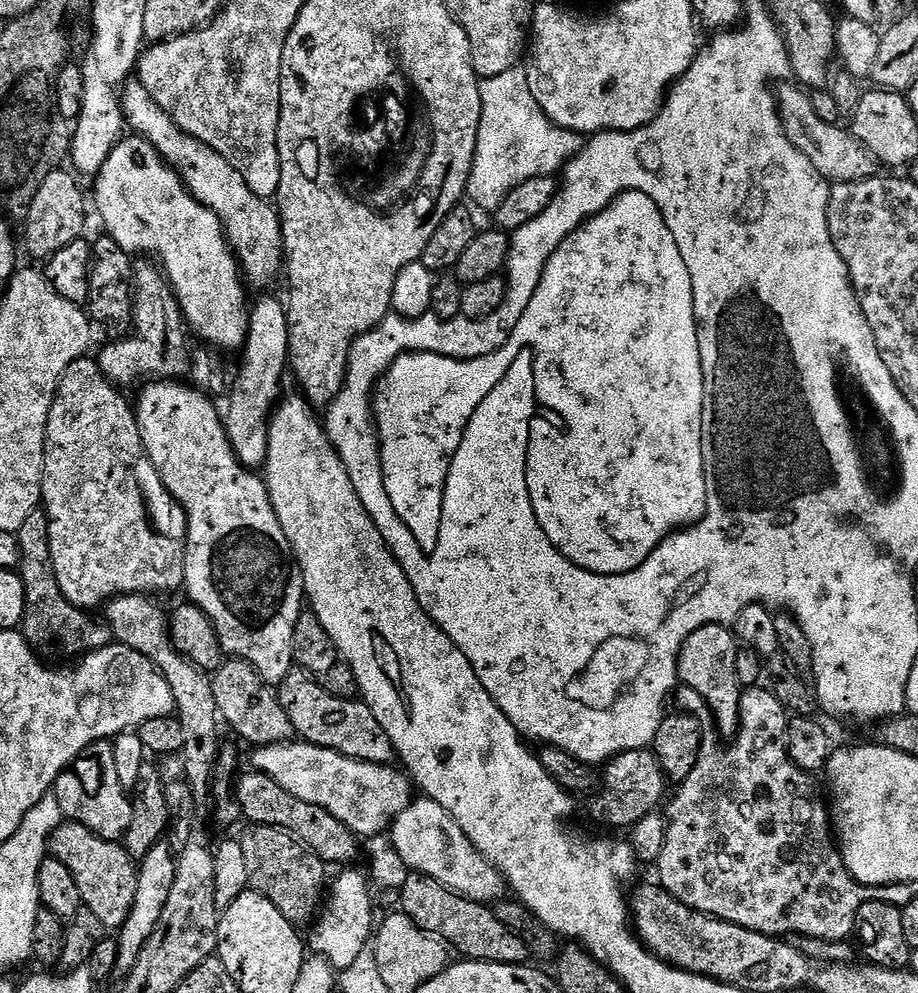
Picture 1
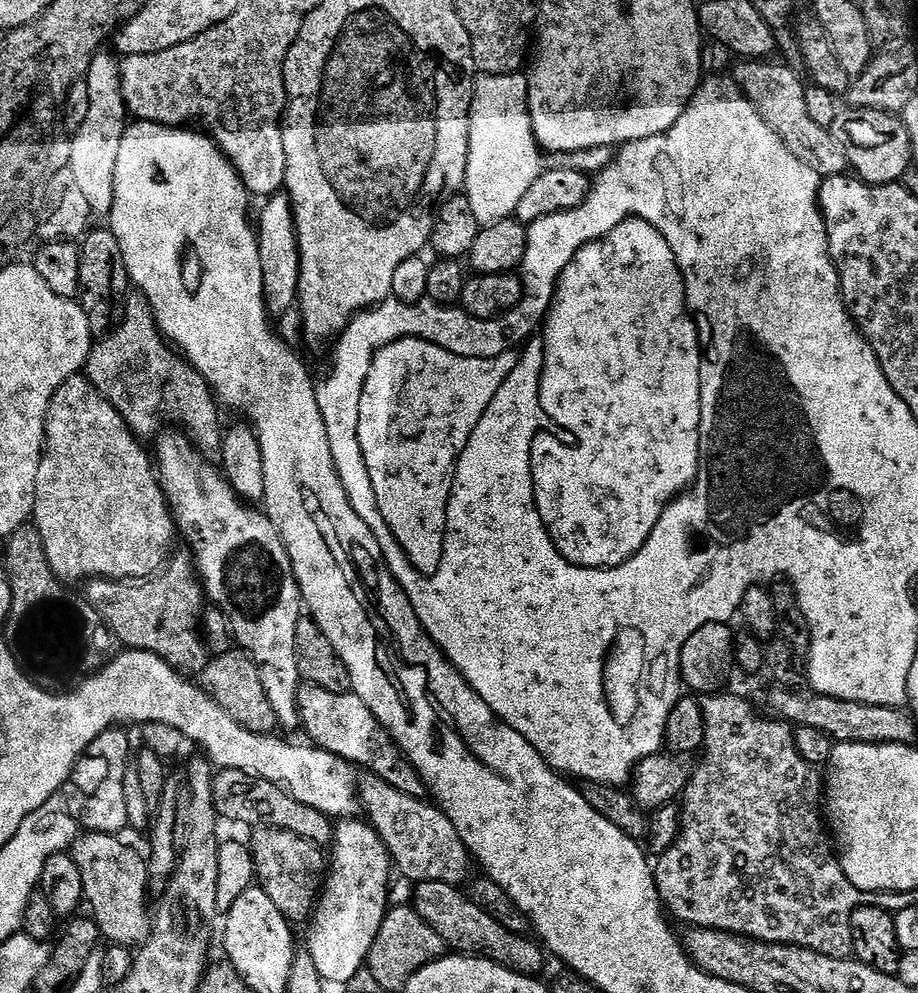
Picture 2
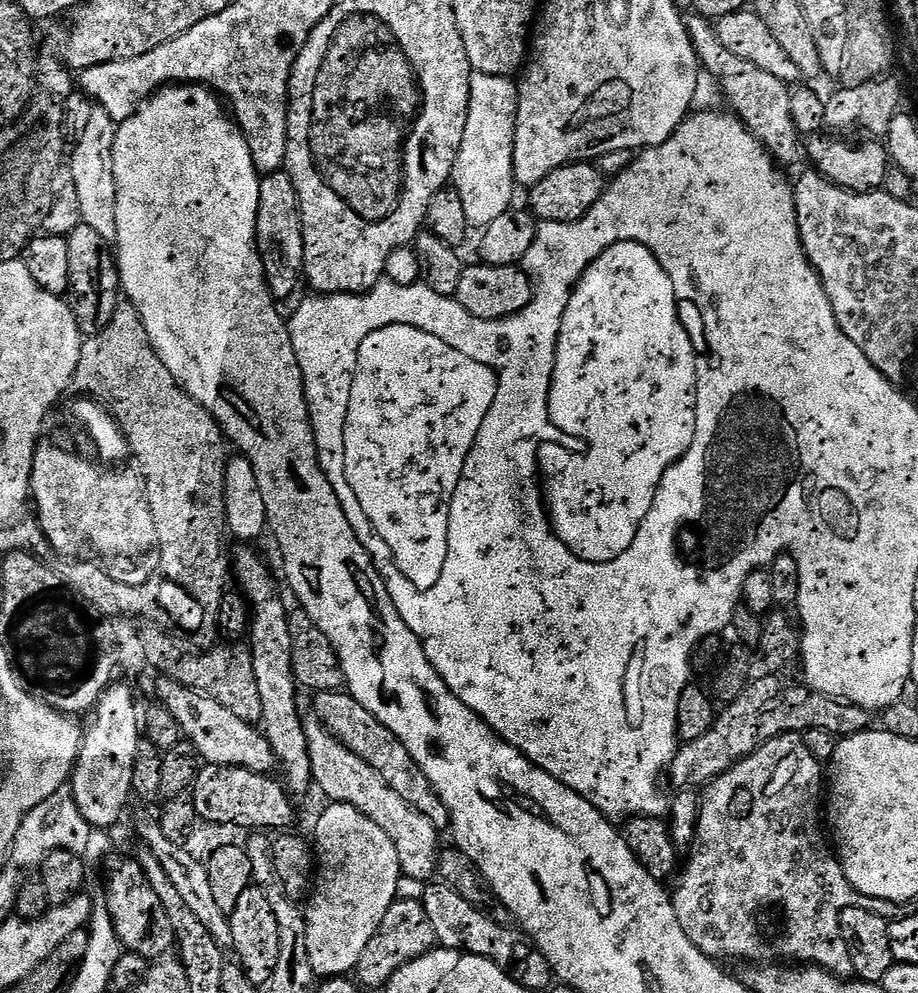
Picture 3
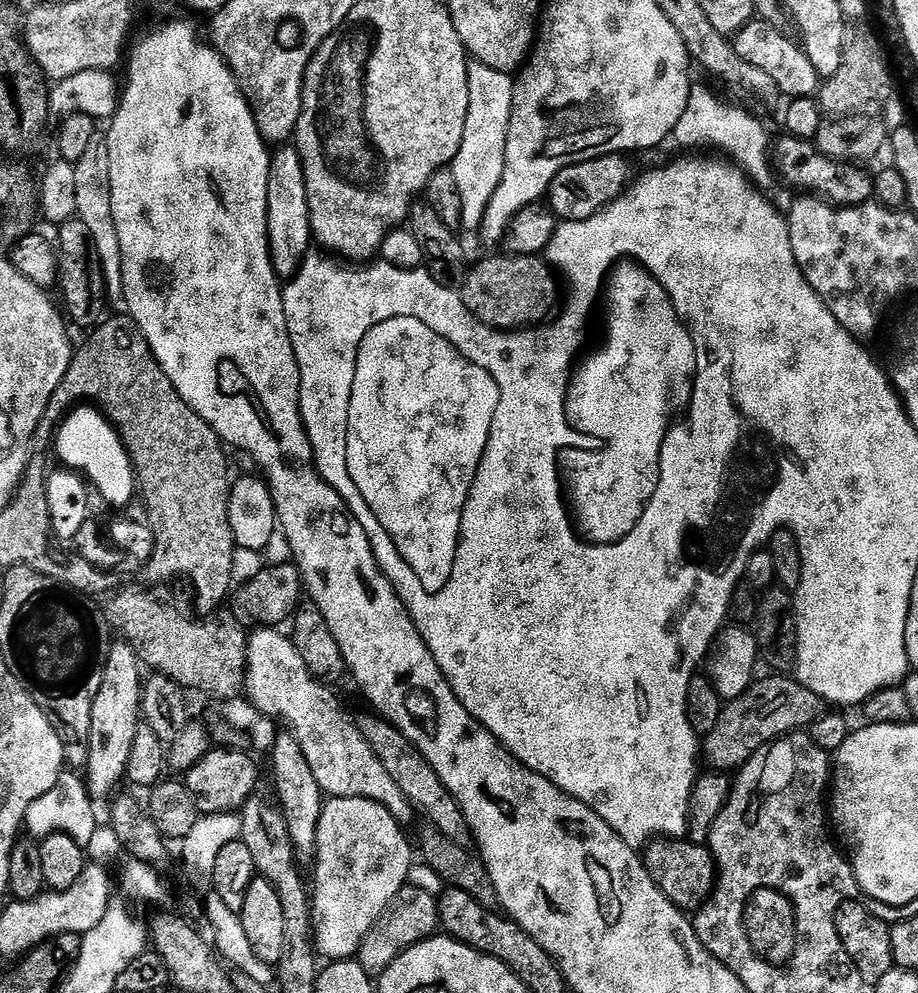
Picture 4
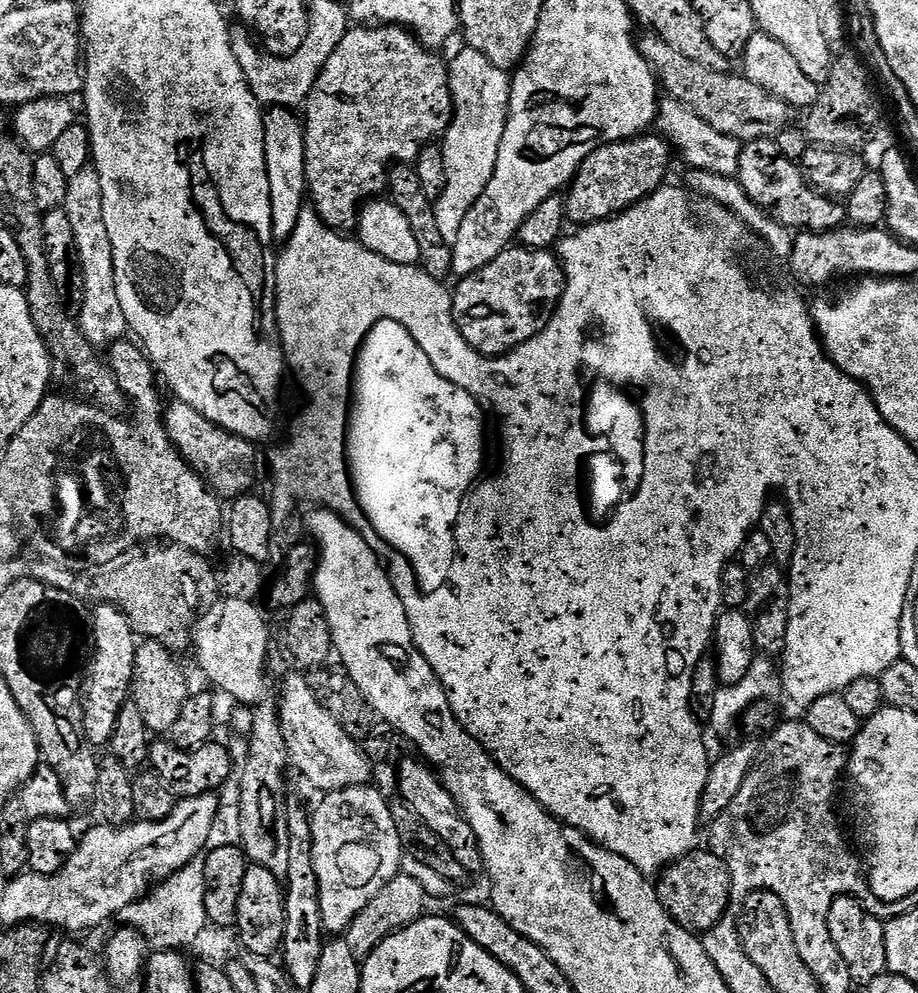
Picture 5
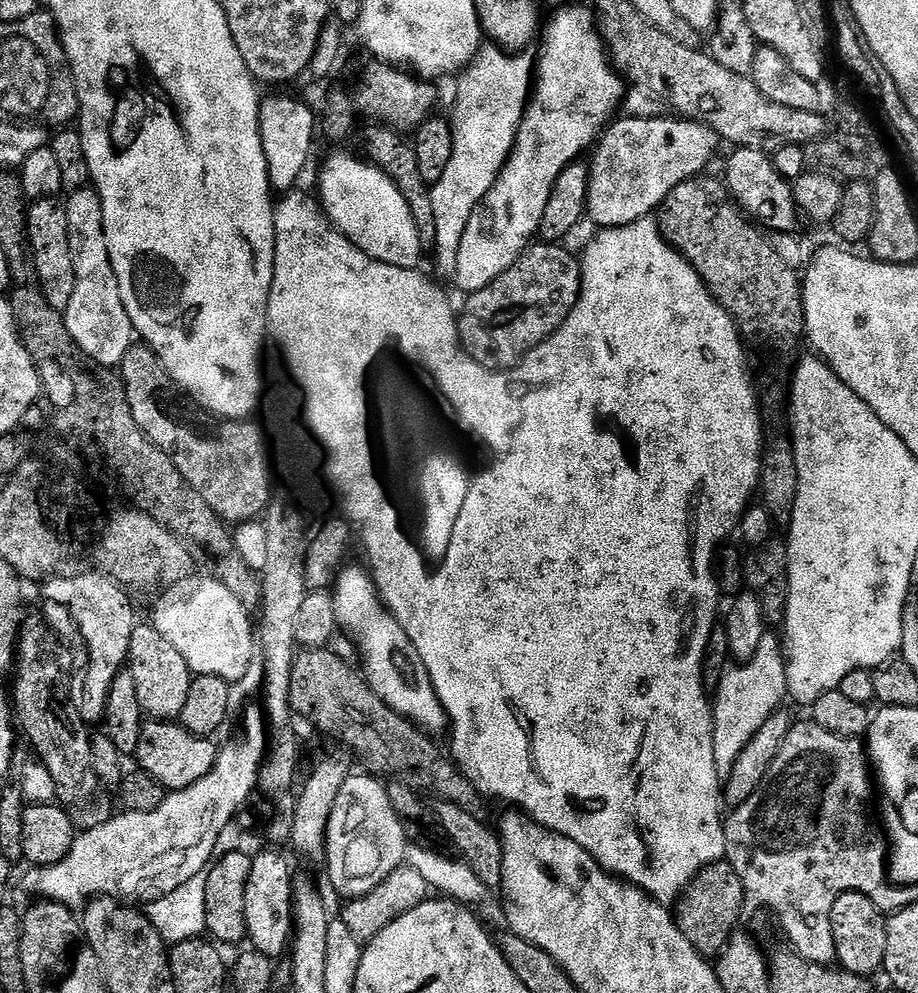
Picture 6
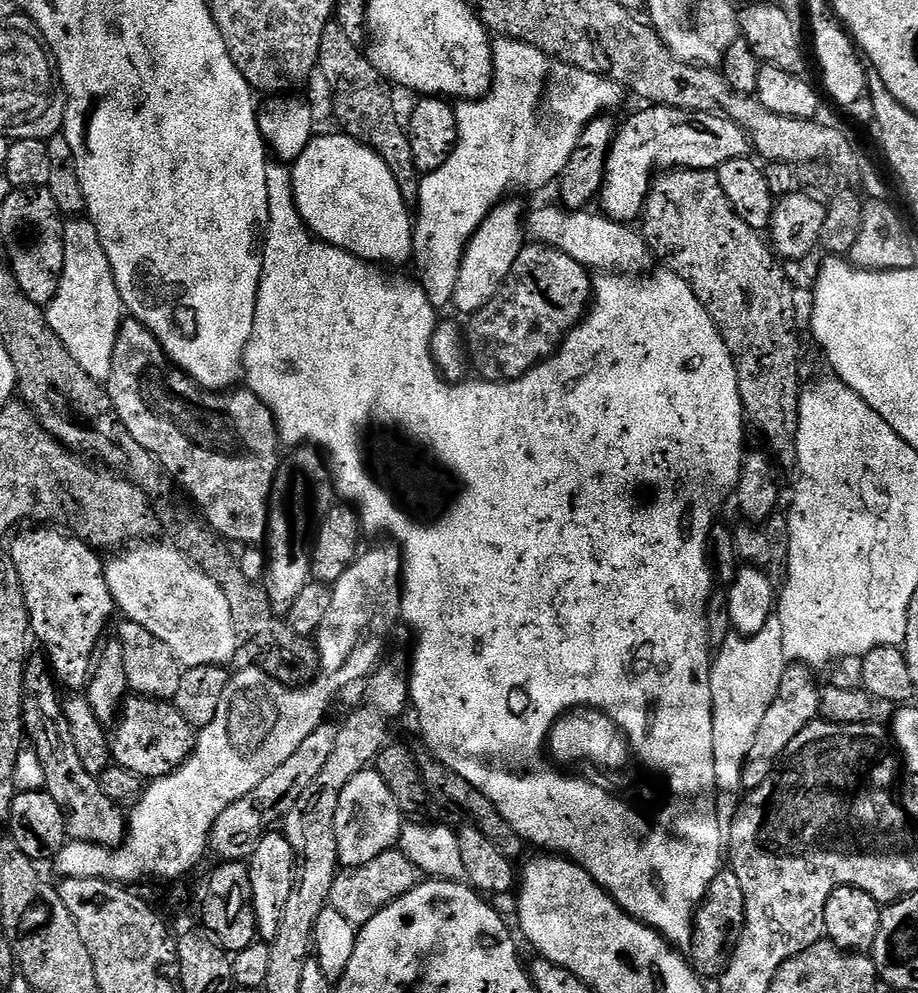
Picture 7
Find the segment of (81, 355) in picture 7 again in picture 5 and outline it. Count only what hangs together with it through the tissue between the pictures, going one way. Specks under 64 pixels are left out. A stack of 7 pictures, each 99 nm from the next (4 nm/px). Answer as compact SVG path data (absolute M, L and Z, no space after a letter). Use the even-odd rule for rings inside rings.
M87 166L68 181L62 207L73 227L78 274L81 278L80 316L78 323L89 344L102 348L110 346L127 335L128 323L118 300L113 272L113 246L106 231L102 214L102 186L95 167Z

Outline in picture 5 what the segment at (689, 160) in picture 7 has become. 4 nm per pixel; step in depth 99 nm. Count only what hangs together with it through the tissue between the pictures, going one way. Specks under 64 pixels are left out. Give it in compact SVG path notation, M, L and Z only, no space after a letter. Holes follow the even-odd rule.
M641 134L617 144L601 144L581 162L570 181L564 202L567 219L576 226L596 224L632 208L663 185L669 159L670 145L659 134Z

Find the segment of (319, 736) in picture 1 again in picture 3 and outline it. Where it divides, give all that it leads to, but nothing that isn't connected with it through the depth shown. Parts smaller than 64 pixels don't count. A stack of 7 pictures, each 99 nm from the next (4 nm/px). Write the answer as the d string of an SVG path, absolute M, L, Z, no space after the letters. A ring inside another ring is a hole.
M344 690L317 692L314 700L316 700L314 714L319 717L320 723L324 725L325 729L331 732L336 739L342 741L351 752L358 754L358 758L365 760L398 794L398 798L402 798L402 802L406 802L414 810L426 814L426 818L430 818L430 822L434 822L437 830L449 827L448 811L442 798L434 790L430 778L426 778L426 774L418 766L418 762L414 762L414 758L410 758L410 750L406 750L406 746L402 746L402 742L395 734L386 726L382 726L382 722L378 722L378 718L374 718L374 714L370 714L370 710L366 710L366 706L359 704Z

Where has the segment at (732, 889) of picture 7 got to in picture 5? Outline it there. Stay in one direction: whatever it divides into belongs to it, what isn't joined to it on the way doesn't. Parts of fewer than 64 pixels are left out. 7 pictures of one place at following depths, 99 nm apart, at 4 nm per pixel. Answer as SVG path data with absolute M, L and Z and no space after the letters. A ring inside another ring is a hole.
M711 850L691 852L669 864L659 873L654 887L662 906L672 915L674 922L693 934L711 931L723 918L728 904L734 900L728 865Z

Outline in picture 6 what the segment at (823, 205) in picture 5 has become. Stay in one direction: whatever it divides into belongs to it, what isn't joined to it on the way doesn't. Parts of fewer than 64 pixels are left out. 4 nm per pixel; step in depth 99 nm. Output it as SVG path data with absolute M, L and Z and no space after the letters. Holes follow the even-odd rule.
M736 148L728 160L726 185L732 199L743 213L769 233L795 233L802 224L802 213L796 206L796 193L786 177L775 169L773 157L757 148Z

